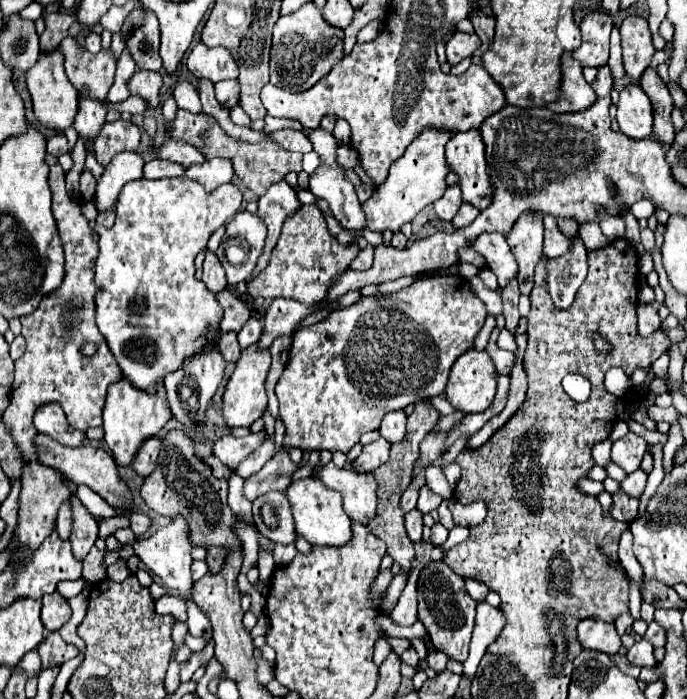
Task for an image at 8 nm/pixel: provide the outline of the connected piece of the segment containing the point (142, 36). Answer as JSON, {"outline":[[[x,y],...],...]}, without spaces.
{"outline":[[[146,12],[144,24],[138,30],[134,30],[134,34],[126,40],[126,44],[140,70],[160,70],[162,68],[160,54],[158,54],[160,30],[158,30],[156,16],[152,12]]]}

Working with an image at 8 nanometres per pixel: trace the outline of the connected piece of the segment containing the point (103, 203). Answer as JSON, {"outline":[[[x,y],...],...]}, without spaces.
{"outline":[[[122,152],[112,158],[108,166],[104,166],[104,172],[96,184],[96,196],[94,204],[98,214],[108,212],[122,190],[126,182],[140,180],[144,176],[144,160],[136,152]]]}

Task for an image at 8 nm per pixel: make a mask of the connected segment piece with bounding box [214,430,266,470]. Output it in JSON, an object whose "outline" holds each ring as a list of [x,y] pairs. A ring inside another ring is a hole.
{"outline":[[[266,430],[262,432],[252,432],[244,438],[234,438],[234,436],[222,436],[216,444],[214,444],[214,456],[220,458],[220,462],[224,462],[230,470],[236,470],[238,464],[248,458],[248,454],[252,454],[266,438]]]}

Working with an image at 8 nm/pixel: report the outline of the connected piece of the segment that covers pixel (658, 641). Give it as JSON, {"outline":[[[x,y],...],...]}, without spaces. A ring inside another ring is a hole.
{"outline":[[[656,622],[648,624],[648,630],[644,634],[644,638],[652,644],[652,646],[664,646],[666,644],[666,632],[662,626],[658,626]]]}

